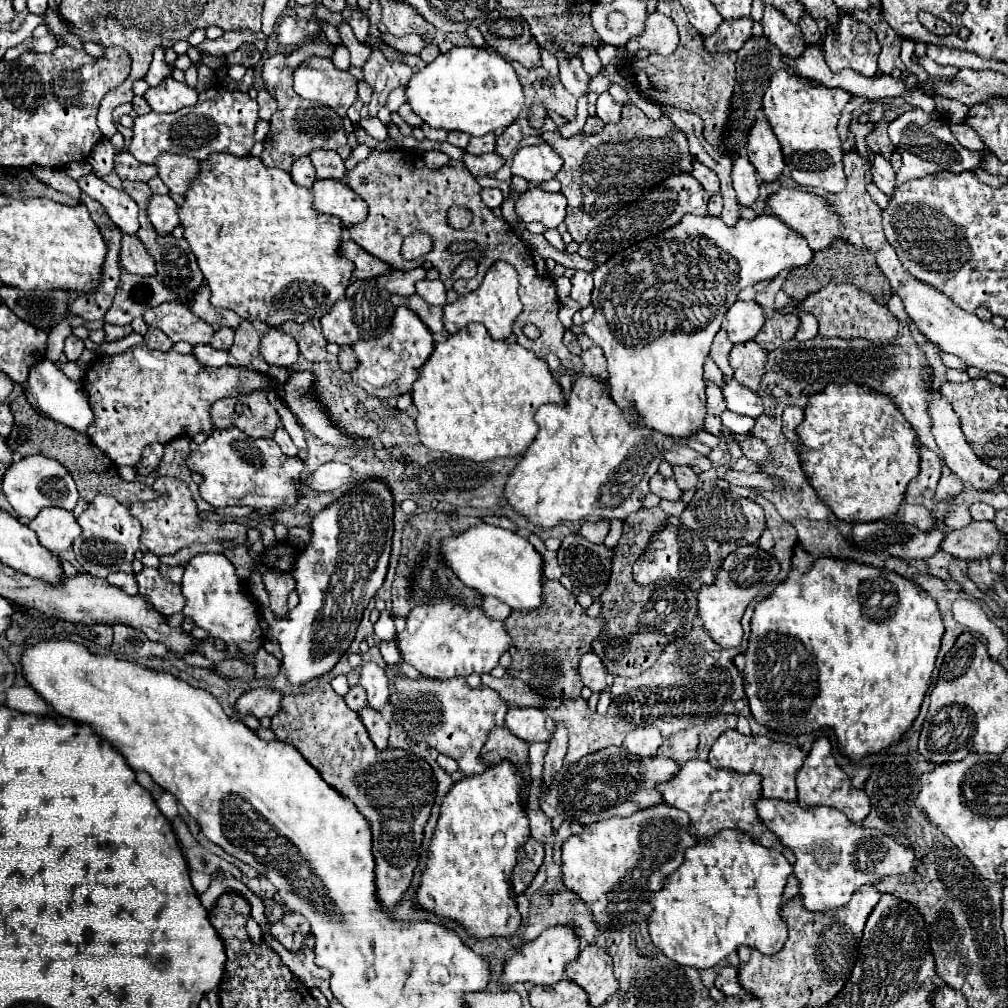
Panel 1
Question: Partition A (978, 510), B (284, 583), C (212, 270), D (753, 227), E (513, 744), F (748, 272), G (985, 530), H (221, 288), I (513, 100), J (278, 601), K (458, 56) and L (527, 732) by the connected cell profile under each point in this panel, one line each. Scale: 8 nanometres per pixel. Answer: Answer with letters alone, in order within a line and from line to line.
A
B J
C H
D F
E
G
I K
L

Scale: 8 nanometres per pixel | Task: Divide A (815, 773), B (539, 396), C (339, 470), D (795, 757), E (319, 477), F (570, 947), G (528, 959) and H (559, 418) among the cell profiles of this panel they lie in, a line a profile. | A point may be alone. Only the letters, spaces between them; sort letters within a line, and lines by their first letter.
A
B
C E
D
F G
H

